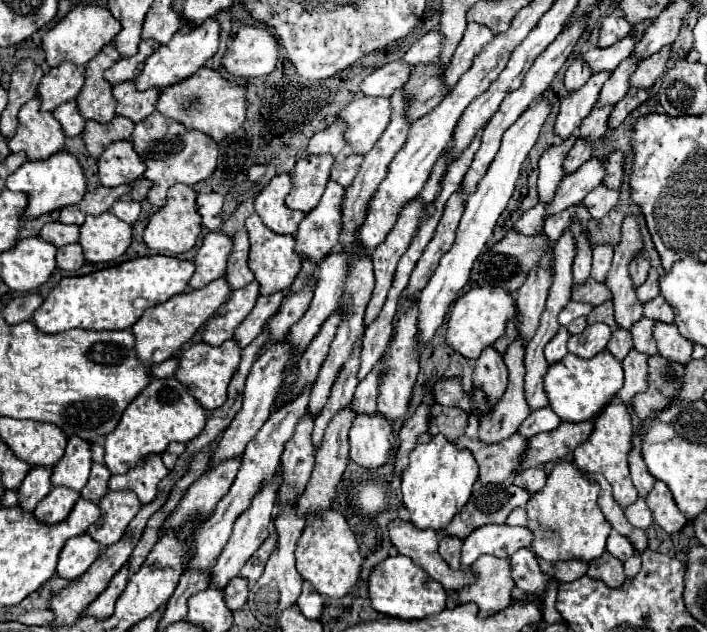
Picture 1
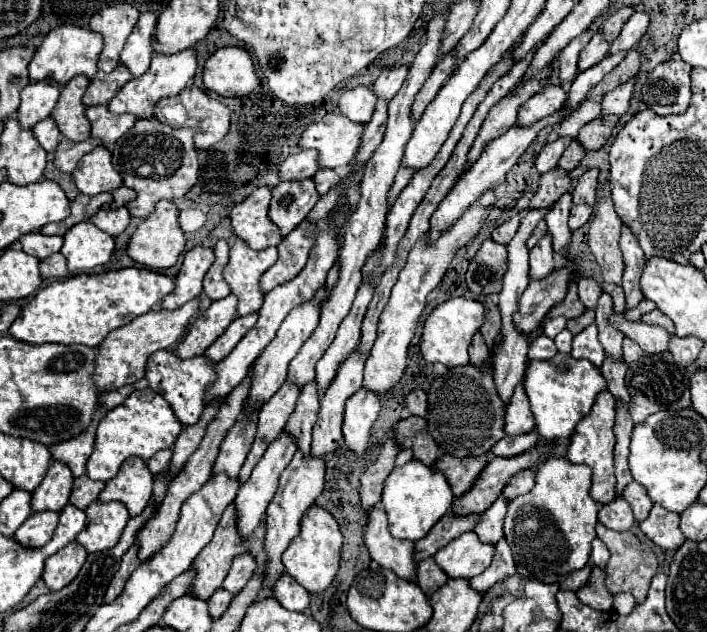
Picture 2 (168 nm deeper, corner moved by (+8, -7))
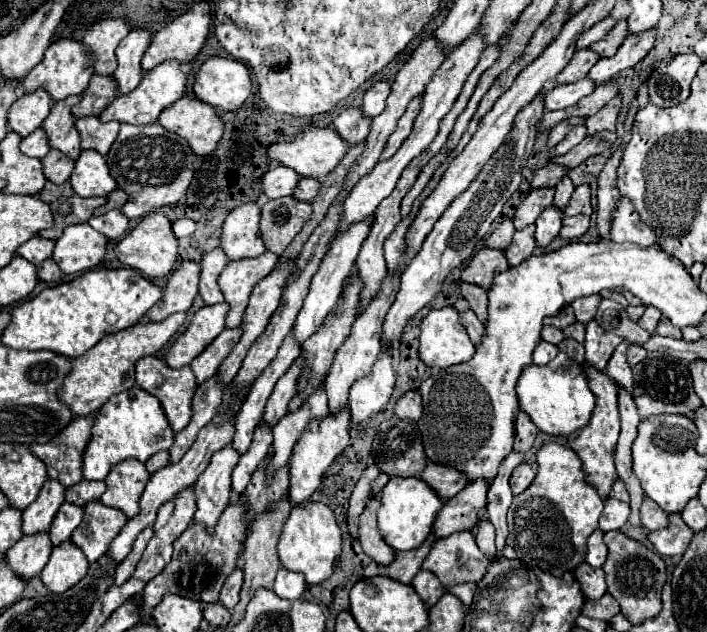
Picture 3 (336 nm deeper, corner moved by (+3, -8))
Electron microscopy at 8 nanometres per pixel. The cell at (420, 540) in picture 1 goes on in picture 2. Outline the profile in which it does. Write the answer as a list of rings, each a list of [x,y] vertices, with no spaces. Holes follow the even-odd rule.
[[[372,508],[368,514],[368,524],[362,530],[364,544],[370,552],[370,558],[376,560],[382,568],[392,570],[404,580],[416,576],[416,566],[410,562],[410,550],[414,550],[412,542],[398,542],[388,532],[386,512],[380,508]]]

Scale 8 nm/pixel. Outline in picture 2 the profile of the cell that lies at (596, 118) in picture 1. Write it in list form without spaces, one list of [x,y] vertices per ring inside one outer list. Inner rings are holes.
[[[574,140],[568,148],[566,148],[566,152],[562,154],[562,158],[558,160],[558,166],[556,168],[560,168],[560,170],[566,170],[566,172],[570,172],[582,158],[584,158],[584,148]]]

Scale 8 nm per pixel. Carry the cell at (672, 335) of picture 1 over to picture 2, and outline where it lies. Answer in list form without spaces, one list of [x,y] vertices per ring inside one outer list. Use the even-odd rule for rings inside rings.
[[[614,312],[610,314],[610,324],[622,332],[626,338],[634,340],[640,344],[640,348],[648,354],[658,354],[658,352],[664,352],[668,350],[668,340],[670,340],[670,334],[666,334],[666,330],[662,328],[654,328],[654,326],[648,326],[644,322],[630,322],[626,320],[622,314]]]

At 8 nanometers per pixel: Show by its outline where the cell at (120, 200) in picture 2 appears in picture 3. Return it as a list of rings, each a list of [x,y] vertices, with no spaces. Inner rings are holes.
[[[115,189],[115,191],[111,191],[111,193],[107,195],[107,205],[105,205],[103,209],[105,209],[105,211],[121,209],[125,201],[127,201],[127,193],[125,193],[125,191],[121,191],[121,189]]]

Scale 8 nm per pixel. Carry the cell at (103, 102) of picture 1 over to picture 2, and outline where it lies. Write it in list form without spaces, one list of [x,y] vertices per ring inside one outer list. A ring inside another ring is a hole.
[[[74,78],[70,80],[58,98],[58,104],[54,106],[50,118],[56,122],[60,134],[68,140],[80,142],[90,138],[90,124],[86,122],[86,106],[82,106],[82,94],[86,92],[88,78]]]

